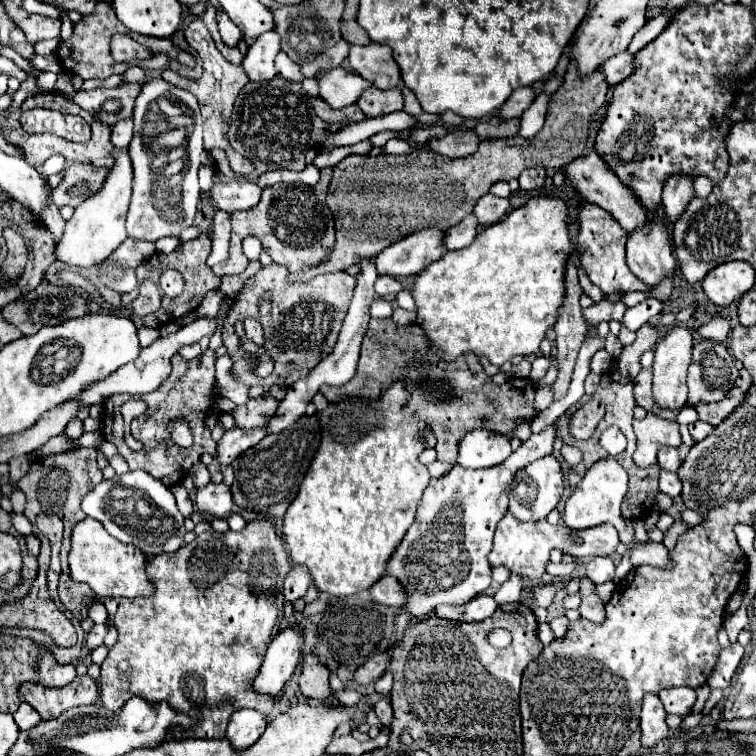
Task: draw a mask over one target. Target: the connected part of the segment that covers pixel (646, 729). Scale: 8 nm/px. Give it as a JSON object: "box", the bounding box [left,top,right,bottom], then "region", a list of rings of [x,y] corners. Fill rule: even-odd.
{"box":[641,695,669,749],"region":[[[645,695],[643,711],[641,711],[641,745],[645,749],[655,747],[661,739],[669,735],[665,725],[665,709],[657,695]]]}

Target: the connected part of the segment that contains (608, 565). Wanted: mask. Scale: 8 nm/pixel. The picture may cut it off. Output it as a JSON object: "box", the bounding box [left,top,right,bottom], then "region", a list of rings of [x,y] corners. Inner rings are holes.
{"box":[585,557,615,585],"region":[[[593,557],[587,561],[585,565],[585,575],[595,583],[595,585],[601,585],[601,583],[607,583],[613,579],[615,575],[615,565],[611,561],[611,557]]]}

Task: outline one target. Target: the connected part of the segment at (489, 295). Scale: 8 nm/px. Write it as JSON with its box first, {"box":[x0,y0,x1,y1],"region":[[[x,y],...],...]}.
{"box":[411,195,575,365],"region":[[[543,195],[531,197],[523,207],[513,209],[501,221],[485,227],[469,247],[463,247],[463,249],[457,249],[457,251],[447,251],[443,259],[431,263],[425,271],[421,271],[415,277],[415,285],[413,285],[411,293],[413,293],[413,299],[417,303],[417,323],[423,327],[425,335],[433,341],[433,347],[439,349],[447,361],[451,361],[451,359],[455,359],[457,355],[463,355],[463,353],[475,353],[475,355],[489,357],[489,361],[493,365],[503,365],[505,361],[513,359],[515,355],[531,355],[531,353],[539,351],[539,343],[545,339],[545,333],[555,327],[555,321],[559,317],[559,309],[561,309],[563,297],[565,297],[565,267],[567,267],[567,261],[571,259],[571,255],[575,253],[575,247],[573,247],[571,237],[569,237],[567,217],[569,217],[567,201],[563,201],[559,197],[543,197]]]}

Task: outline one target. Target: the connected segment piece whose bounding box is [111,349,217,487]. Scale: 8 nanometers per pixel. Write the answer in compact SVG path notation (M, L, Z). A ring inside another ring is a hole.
M207 349L201 353L201 357L197 359L186 360L179 355L175 355L171 359L172 372L169 379L153 393L141 396L141 399L147 404L145 415L135 417L131 431L133 437L139 439L143 443L143 451L131 451L129 447L125 447L125 441L111 441L119 453L125 457L125 461L129 463L131 469L141 469L147 471L149 475L153 475L155 479L163 481L167 487L177 485L183 477L189 475L191 467L195 463L199 463L199 457L203 453L211 453L215 455L217 443L211 439L211 431L209 427L205 427L203 423L203 415L209 411L211 407L211 397L217 389L217 379L215 379L215 351ZM175 417L185 417L189 419L189 423L193 425L193 433L195 433L195 441L191 447L183 449L179 445L175 445L171 441L171 437L167 435L167 423Z

